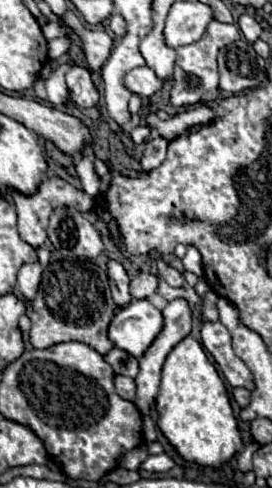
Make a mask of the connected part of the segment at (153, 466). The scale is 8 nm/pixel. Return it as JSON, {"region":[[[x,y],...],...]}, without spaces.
{"region":[[[157,454],[157,456],[149,456],[143,464],[141,464],[141,468],[143,470],[147,470],[147,472],[167,472],[167,470],[171,470],[175,466],[175,462],[173,462],[173,458],[169,456],[169,454]]]}

